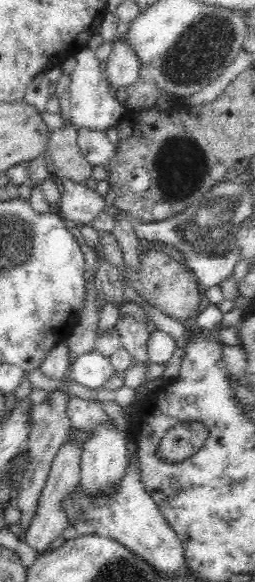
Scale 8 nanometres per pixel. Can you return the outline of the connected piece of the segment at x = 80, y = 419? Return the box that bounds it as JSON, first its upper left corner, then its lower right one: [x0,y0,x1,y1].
[67,396,116,434]

